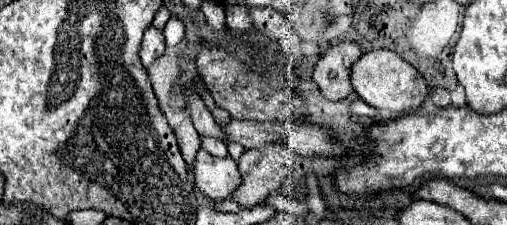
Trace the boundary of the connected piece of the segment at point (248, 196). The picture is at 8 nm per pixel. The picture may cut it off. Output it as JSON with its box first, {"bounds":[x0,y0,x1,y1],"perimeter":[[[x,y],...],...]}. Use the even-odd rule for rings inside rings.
{"bounds":[233,142,295,208],"perimeter":[[[281,142],[265,144],[257,150],[245,150],[237,162],[243,182],[233,194],[233,200],[245,208],[253,208],[265,200],[269,192],[279,188],[293,172],[295,158],[295,152]]]}

